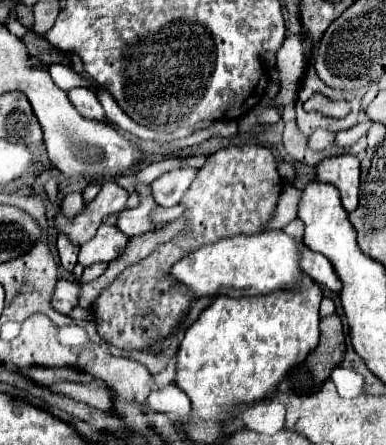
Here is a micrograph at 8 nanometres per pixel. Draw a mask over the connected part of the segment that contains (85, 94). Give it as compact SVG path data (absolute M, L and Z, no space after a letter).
M77 87L77 89L71 89L69 93L69 99L71 103L75 105L75 109L83 115L83 117L89 117L89 119L105 119L105 113L103 113L103 107L95 95L95 91L91 89L85 89L85 87Z

